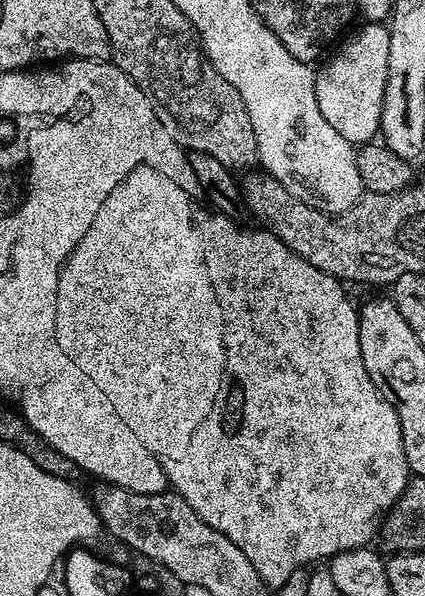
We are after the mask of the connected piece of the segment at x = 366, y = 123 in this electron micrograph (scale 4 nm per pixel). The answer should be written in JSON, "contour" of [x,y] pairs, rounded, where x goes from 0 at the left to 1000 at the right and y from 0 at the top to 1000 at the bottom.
{"contour":[[[859,39],[859,47],[840,60],[828,60],[791,89],[769,96],[772,109],[755,121],[741,122],[744,163],[748,185],[758,185],[758,198],[805,225],[831,245],[864,242],[887,233],[899,198],[899,164],[908,151],[908,102],[918,99],[918,57],[901,39]]]}

